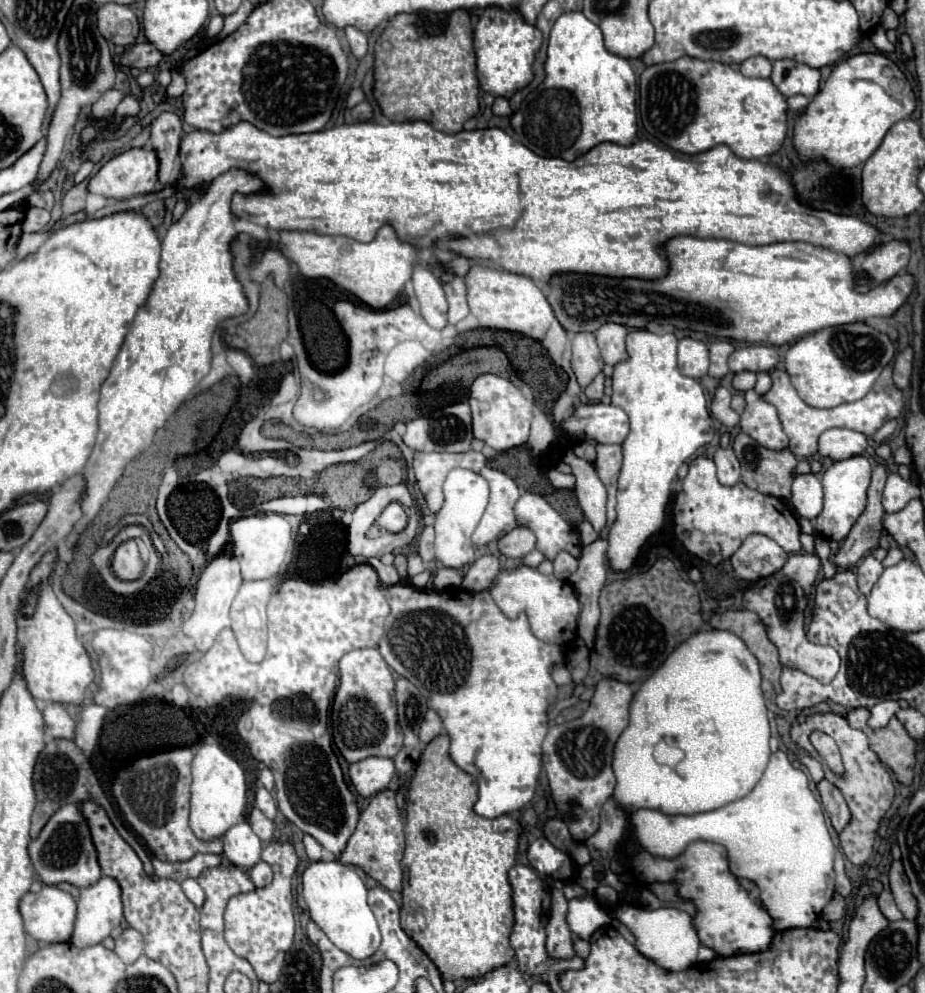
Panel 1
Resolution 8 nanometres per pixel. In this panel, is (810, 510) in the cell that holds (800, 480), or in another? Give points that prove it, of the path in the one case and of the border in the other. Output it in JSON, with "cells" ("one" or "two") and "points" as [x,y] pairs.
{"cells":"one","points":[[807,495]]}

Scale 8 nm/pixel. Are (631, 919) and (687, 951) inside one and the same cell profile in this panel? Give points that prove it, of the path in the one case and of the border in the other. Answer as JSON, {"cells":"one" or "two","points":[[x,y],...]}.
{"cells":"one","points":[[636,926]]}

